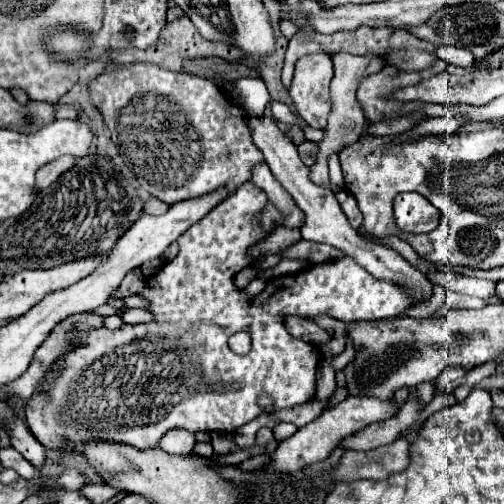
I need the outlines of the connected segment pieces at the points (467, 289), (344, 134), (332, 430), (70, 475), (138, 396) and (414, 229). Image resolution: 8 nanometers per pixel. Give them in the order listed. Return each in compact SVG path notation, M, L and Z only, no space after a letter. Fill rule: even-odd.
M436 272L428 276L432 282L442 284L446 290L452 292L462 292L468 296L476 296L476 298L490 298L494 294L496 282L492 280L480 280L480 278L472 278L472 276L464 276L464 274L456 274L456 272Z
M336 54L332 58L334 62L334 78L330 84L330 114L328 114L328 126L324 130L324 138L318 142L318 158L316 162L310 166L310 180L316 182L322 188L328 188L328 158L332 154L340 154L342 148L354 144L364 130L368 128L368 122L362 114L362 108L356 102L356 90L360 86L360 82L368 76L368 74L376 74L384 62L380 62L380 58L376 56L352 56L352 54Z
M348 396L338 406L324 410L320 414L320 418L316 418L310 424L306 424L304 428L300 428L294 436L290 436L288 440L282 440L278 444L278 448L270 456L272 458L270 466L274 470L278 470L278 472L296 472L296 470L300 470L306 464L322 462L322 460L326 460L332 454L332 450L344 438L348 438L350 434L356 434L358 430L362 430L368 424L374 424L374 422L380 422L380 420L386 420L386 418L394 416L396 410L398 410L398 406L394 404L394 400L380 402L376 398L352 398L352 396Z
M64 470L60 476L58 476L60 484L68 490L80 490L84 484L86 484L86 478L78 472L78 470Z
M254 184L240 186L178 238L178 256L172 262L166 262L162 270L148 280L142 296L150 300L150 312L154 314L150 326L122 326L114 332L104 326L90 330L86 342L58 362L62 366L60 378L42 380L26 406L26 422L38 442L50 450L74 450L74 444L104 438L132 444L136 448L150 448L158 446L162 434L174 426L190 432L236 432L240 426L262 414L262 406L258 404L262 394L268 394L274 400L274 412L314 400L320 351L314 344L290 336L286 332L284 316L296 314L312 318L328 314L336 320L350 322L382 320L400 316L414 306L416 300L404 286L372 278L372 274L354 262L354 258L316 264L304 272L274 278L254 300L248 300L244 290L234 286L234 276L240 272L242 258L242 268L252 262L246 258L246 248L266 236L252 218L264 204L264 190ZM238 330L248 330L252 336L252 350L246 356L238 356L228 348L228 336Z
M406 192L394 198L394 218L402 234L422 234L432 232L440 222L438 210L420 194Z

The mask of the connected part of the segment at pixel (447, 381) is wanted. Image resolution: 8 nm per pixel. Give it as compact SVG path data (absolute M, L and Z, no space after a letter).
M450 366L448 370L444 370L444 372L440 374L440 378L436 380L436 384L438 384L438 388L444 388L444 390L448 392L448 390L458 388L458 386L462 384L464 376L466 376L466 372L464 372L462 368L454 368L454 366Z

